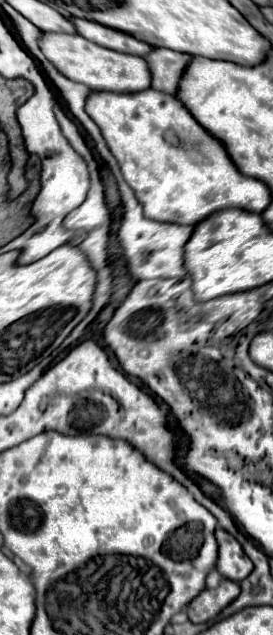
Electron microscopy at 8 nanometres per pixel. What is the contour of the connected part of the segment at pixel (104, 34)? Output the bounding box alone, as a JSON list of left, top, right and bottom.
[70,17,152,55]

